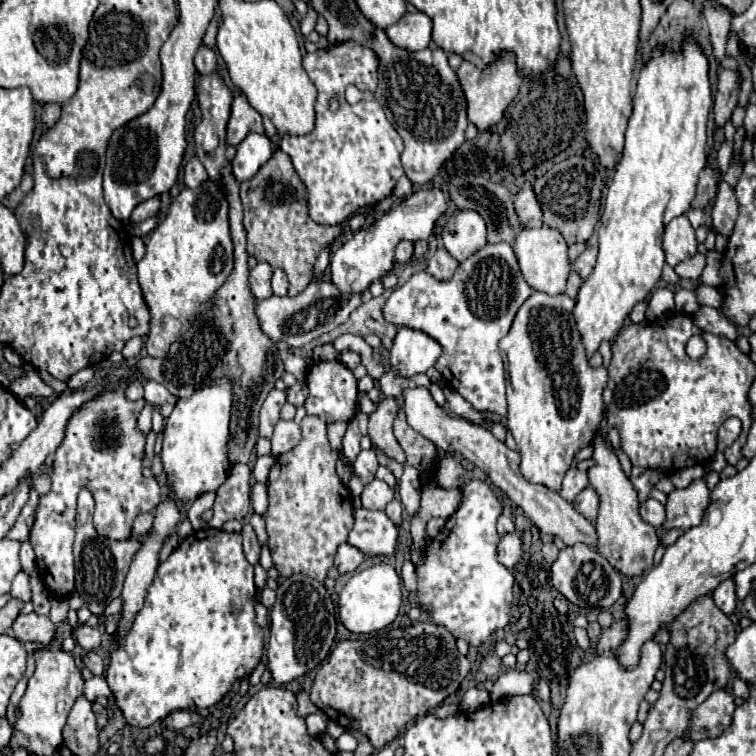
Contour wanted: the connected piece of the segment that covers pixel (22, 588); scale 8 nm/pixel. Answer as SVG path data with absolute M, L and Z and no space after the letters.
M19 572L13 580L13 586L11 586L11 592L9 592L13 598L19 598L23 602L29 602L31 600L31 588L29 588L29 574L27 572Z

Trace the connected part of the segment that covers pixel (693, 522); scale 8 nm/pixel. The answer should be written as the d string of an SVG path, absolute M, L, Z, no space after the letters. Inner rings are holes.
M695 480L691 482L689 488L683 490L673 490L667 496L667 520L659 528L661 532L671 530L671 528L693 528L701 524L705 510L711 502L711 492L705 486L705 480Z

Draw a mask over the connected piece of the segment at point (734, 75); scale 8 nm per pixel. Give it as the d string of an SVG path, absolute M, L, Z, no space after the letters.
M727 68L721 70L717 96L715 96L715 104L713 104L713 116L715 116L717 126L723 126L731 118L731 112L735 110L737 100L739 100L739 90L741 90L739 72L727 70Z

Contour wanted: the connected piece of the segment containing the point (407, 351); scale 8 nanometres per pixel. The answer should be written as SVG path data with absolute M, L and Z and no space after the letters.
M401 328L389 350L389 364L399 378L427 372L441 356L441 346L423 332Z

